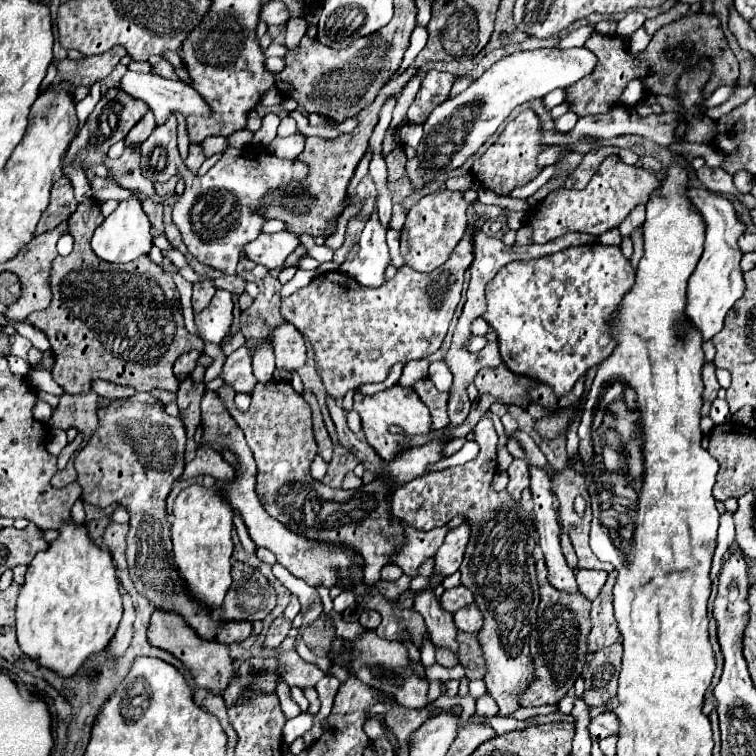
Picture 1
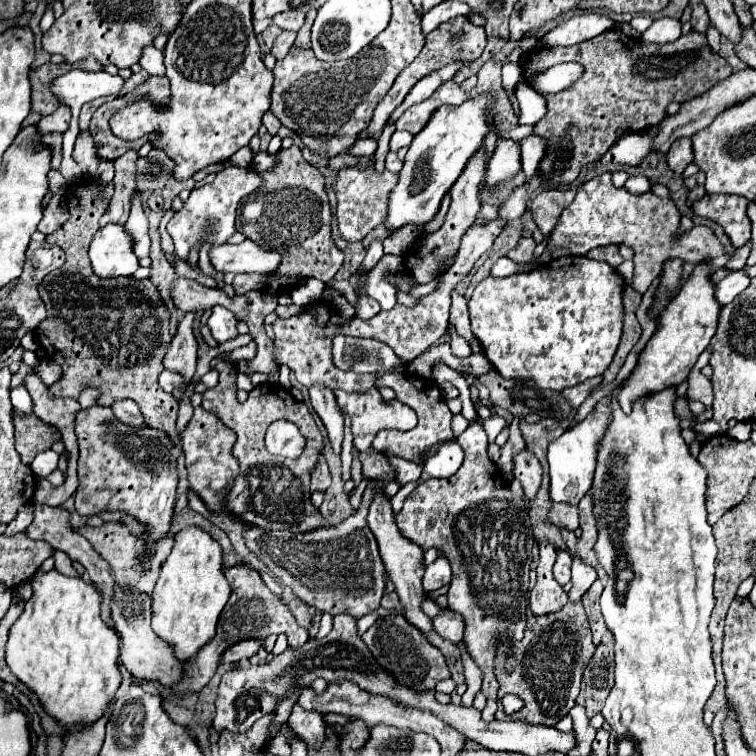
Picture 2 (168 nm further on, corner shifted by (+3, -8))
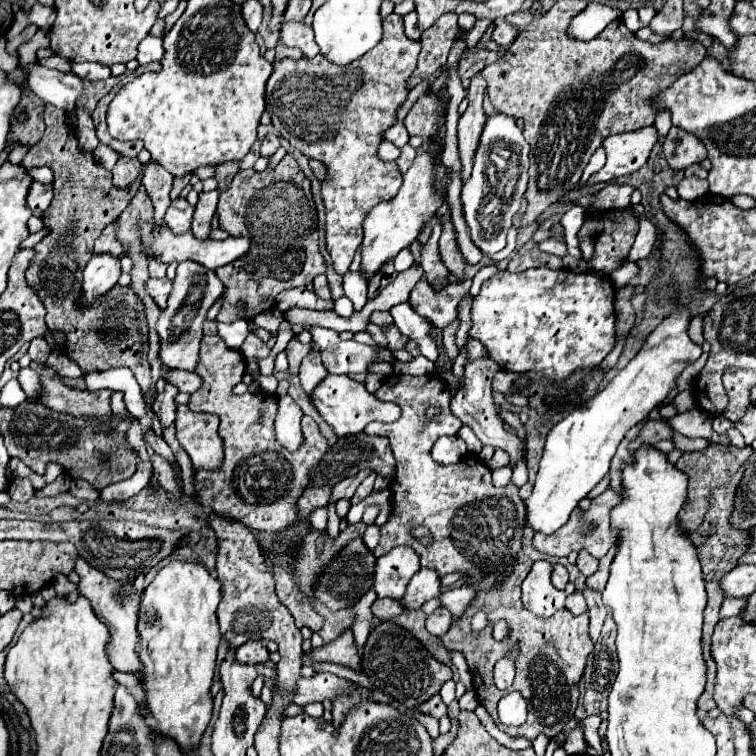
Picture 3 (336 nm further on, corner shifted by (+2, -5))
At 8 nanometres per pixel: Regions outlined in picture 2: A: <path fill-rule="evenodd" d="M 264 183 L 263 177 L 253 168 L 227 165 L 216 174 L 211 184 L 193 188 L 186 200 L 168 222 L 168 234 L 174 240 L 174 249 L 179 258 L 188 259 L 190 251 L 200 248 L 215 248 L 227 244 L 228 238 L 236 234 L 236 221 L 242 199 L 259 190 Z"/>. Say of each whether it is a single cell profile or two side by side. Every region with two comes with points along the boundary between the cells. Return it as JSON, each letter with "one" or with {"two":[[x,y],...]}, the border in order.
{"A":"one"}

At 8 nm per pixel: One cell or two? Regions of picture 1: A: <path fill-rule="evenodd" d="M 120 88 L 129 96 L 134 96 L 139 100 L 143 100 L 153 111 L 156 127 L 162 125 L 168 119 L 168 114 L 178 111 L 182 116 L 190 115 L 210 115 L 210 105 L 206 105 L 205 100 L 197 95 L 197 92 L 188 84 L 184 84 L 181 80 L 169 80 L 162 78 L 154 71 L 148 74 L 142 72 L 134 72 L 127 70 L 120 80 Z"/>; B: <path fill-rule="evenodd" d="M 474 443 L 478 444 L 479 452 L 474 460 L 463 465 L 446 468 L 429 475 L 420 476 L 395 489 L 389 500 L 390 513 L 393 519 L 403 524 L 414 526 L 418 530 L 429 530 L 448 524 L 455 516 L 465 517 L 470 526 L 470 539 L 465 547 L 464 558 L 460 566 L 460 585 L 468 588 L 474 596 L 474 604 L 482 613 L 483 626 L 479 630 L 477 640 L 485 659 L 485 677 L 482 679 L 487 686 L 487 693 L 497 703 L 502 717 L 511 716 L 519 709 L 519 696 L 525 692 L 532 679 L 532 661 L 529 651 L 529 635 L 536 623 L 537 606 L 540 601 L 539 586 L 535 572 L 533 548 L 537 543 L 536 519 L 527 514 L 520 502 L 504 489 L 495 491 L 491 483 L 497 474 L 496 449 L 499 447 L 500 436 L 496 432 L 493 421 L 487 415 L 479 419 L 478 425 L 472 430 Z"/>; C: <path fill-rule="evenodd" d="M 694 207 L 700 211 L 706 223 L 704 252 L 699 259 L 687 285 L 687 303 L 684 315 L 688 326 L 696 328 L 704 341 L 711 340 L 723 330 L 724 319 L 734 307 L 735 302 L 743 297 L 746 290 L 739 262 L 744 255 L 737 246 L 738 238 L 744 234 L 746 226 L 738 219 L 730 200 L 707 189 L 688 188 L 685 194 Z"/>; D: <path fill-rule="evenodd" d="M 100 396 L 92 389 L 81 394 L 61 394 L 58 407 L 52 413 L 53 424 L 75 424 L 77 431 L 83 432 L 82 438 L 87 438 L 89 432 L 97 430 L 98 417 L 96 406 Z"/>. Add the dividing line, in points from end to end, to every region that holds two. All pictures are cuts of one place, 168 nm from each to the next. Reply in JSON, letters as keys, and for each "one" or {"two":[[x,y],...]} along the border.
{"A":"one","B":"one","C":"one","D":"one"}

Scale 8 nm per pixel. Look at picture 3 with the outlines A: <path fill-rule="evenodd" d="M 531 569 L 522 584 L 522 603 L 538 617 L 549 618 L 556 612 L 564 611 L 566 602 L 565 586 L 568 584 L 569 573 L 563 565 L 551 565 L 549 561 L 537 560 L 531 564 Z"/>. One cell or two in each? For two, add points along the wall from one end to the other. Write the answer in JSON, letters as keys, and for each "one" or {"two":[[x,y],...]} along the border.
{"A":{"two":[[554,565],[551,572],[552,585],[563,591]]}}

